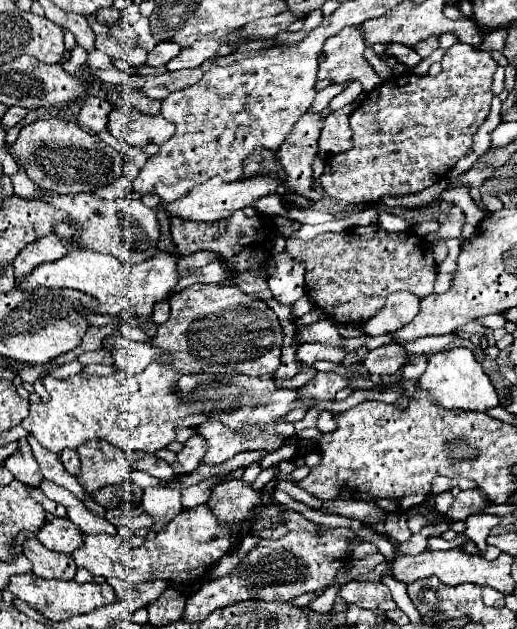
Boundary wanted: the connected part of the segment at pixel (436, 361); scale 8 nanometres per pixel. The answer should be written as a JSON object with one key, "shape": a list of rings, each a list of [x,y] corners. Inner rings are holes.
{"shape":[[[451,349],[433,353],[429,357],[429,365],[419,379],[419,389],[431,395],[431,403],[439,403],[445,409],[461,409],[461,411],[489,411],[491,407],[499,405],[499,397],[495,387],[491,385],[489,377],[483,373],[481,365],[475,361],[469,349]]]}

